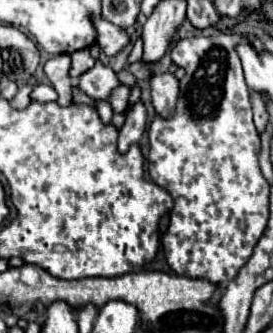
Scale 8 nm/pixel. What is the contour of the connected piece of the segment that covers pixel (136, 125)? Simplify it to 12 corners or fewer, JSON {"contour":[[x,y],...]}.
{"contour":[[139,100],[119,130],[119,152],[139,142],[147,112]]}

